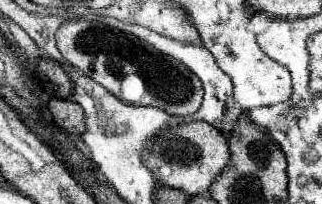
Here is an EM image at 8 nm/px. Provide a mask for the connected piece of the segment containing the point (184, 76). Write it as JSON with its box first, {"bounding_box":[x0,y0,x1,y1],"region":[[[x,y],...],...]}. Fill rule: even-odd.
{"bounding_box":[57,19,203,115],"region":[[[73,19],[65,21],[57,29],[57,47],[61,55],[79,71],[83,71],[87,77],[103,85],[107,91],[111,91],[115,97],[119,97],[119,83],[125,75],[137,73],[145,81],[147,93],[145,93],[145,105],[155,105],[159,109],[165,109],[171,115],[193,115],[203,101],[203,85],[189,71],[181,61],[163,55],[147,41],[137,39],[135,35],[127,35],[123,31],[111,29],[99,21],[85,21],[85,19]]]}

